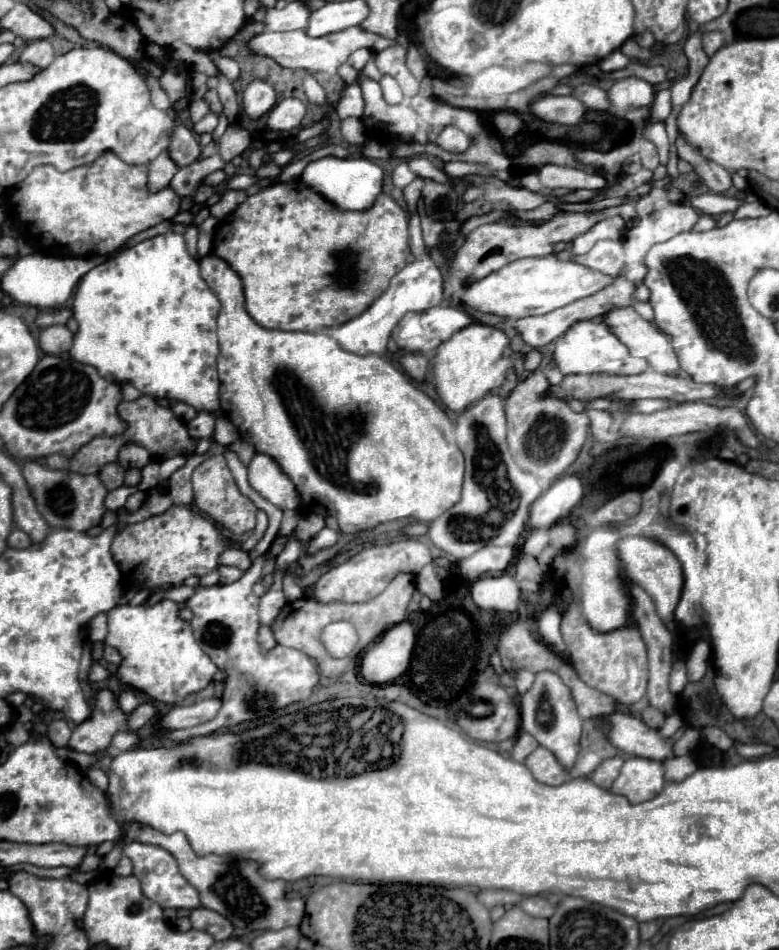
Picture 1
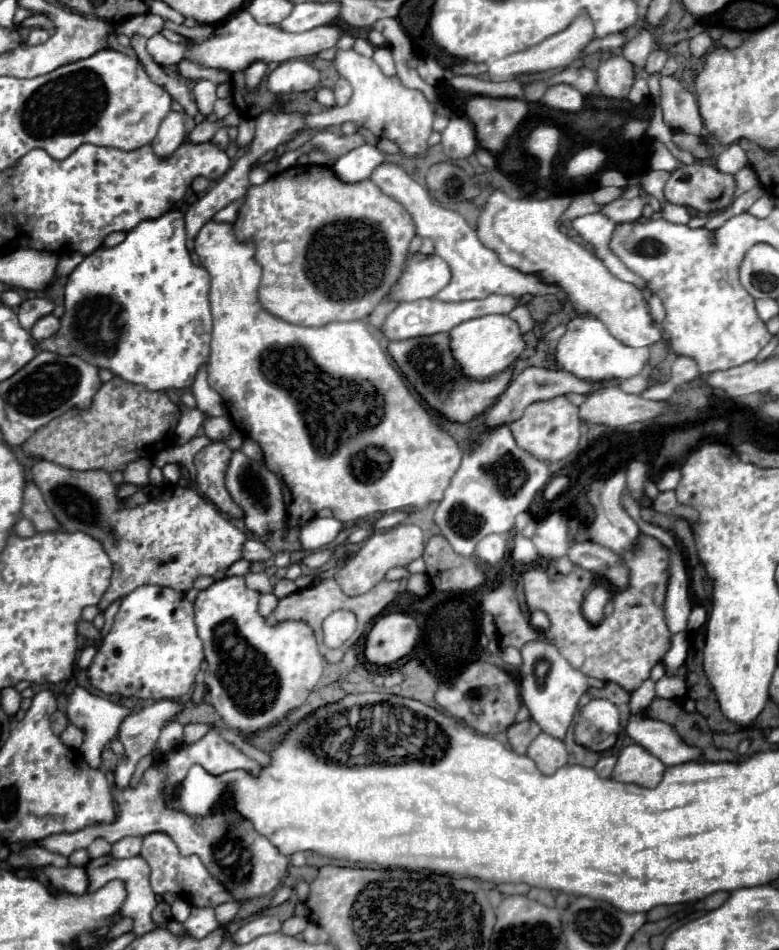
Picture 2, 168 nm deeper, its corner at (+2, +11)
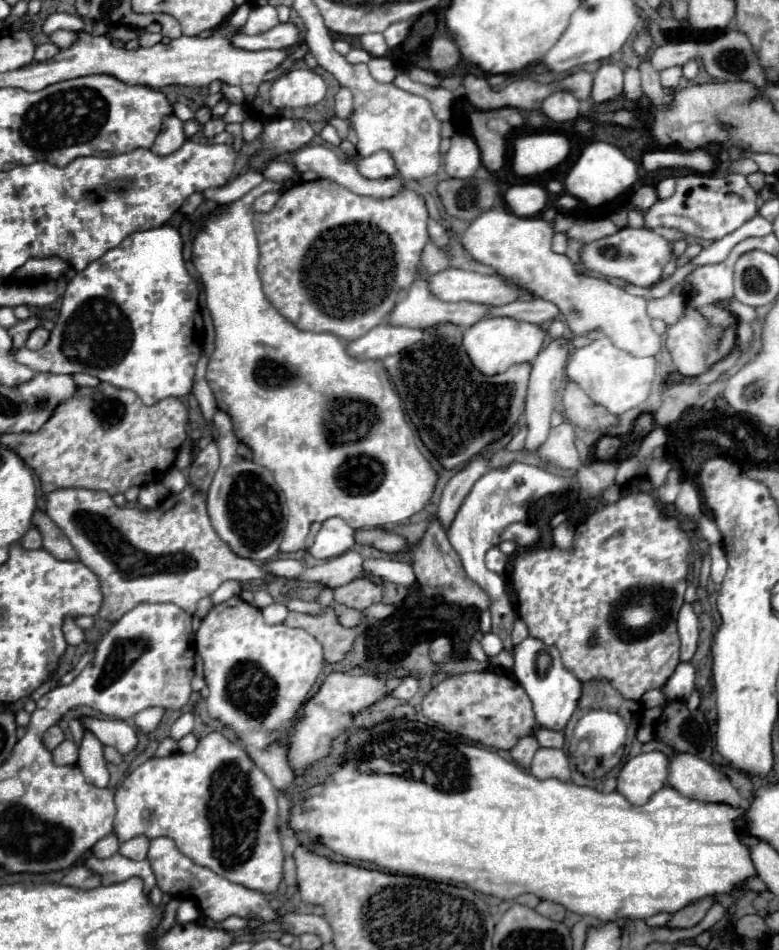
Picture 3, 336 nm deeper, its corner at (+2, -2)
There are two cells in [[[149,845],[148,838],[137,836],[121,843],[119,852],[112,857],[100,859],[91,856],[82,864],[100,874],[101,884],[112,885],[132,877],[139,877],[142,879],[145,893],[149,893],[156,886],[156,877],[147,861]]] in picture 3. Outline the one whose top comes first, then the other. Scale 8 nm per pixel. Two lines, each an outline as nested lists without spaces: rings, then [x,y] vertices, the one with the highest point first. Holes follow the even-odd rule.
[[[137,836],[121,843],[119,853],[127,859],[134,859],[136,861],[144,860],[147,858],[149,845],[150,840],[148,838]]]
[[[116,852],[107,859],[96,858],[95,856],[88,857],[82,864],[86,865],[91,871],[99,873],[101,884],[104,885],[121,883],[126,879],[139,877],[139,879],[142,879],[145,893],[149,893],[156,886],[156,877],[147,858],[136,861],[124,858],[119,852]]]

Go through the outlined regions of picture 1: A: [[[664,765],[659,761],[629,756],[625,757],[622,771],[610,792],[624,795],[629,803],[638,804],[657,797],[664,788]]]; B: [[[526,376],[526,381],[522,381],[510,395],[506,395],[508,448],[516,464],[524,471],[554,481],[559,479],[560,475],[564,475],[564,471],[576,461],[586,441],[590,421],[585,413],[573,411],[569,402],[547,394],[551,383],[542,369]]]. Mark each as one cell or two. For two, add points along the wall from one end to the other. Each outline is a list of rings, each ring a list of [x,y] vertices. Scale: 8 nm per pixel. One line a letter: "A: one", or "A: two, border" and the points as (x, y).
A: one
B: one

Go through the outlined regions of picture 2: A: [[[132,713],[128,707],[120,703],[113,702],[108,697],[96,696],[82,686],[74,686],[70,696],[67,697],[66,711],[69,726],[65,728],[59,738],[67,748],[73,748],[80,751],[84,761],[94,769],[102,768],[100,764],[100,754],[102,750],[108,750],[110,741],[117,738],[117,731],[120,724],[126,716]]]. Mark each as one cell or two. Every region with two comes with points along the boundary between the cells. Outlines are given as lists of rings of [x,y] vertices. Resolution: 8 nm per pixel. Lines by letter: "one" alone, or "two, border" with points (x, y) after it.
A: two, border (69, 723), (71, 722), (76, 725), (84, 733), (79, 749)

